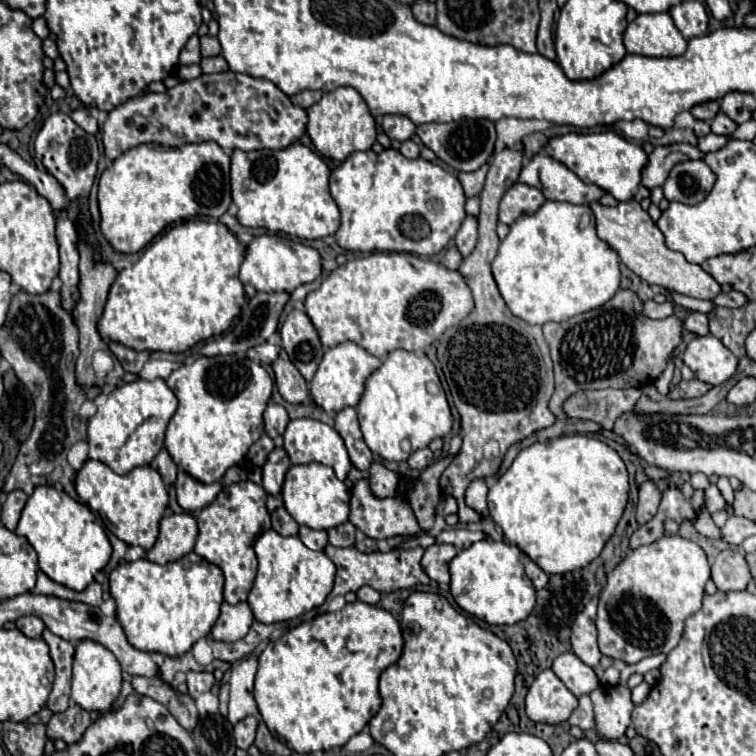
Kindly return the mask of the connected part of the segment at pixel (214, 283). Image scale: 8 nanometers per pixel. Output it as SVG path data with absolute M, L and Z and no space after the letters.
M187 220L175 224L163 236L159 236L159 240L149 244L143 256L131 268L119 270L115 282L111 284L105 310L97 322L101 338L123 344L135 352L159 350L181 354L195 344L221 334L225 328L229 328L245 302L245 290L237 276L243 254L245 246L239 244L235 234L231 234L219 222Z

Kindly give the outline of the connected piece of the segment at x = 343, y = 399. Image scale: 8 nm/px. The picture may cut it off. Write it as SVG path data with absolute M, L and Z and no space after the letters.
M341 342L335 348L325 350L323 360L311 380L311 398L313 402L323 408L325 412L339 412L347 406L357 406L361 394L363 394L363 384L367 376L381 366L381 360L373 354L369 354L365 348L361 348L355 342Z

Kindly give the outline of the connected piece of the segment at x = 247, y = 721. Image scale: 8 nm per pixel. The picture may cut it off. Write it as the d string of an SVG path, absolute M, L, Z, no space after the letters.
M247 716L239 724L235 724L235 742L237 742L237 748L247 750L253 744L257 724L259 724L259 720L255 716Z

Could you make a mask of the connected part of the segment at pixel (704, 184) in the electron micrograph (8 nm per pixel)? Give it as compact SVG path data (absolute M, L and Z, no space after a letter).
M689 160L677 164L669 178L663 184L665 198L679 200L683 204L699 204L707 194L709 188L713 188L715 176L711 168L703 160Z

